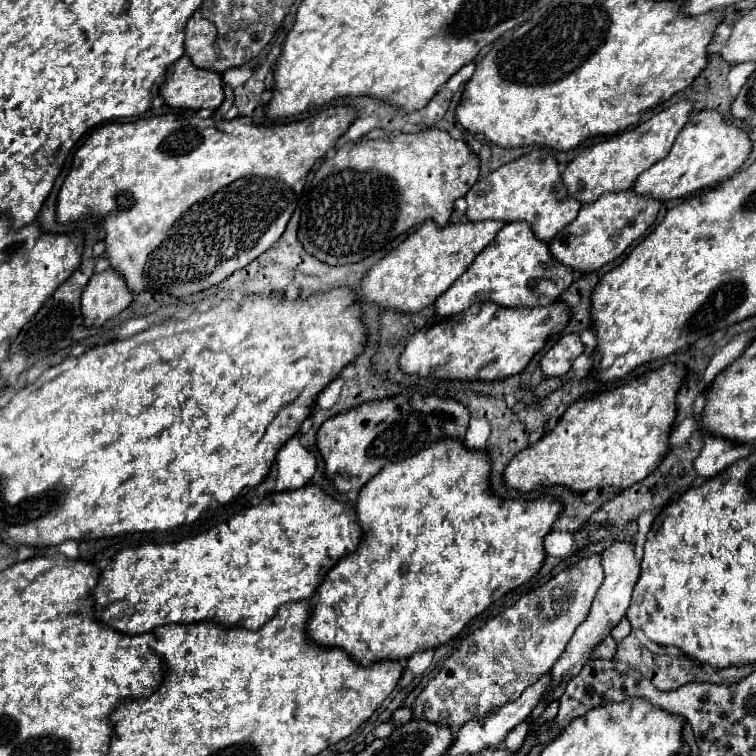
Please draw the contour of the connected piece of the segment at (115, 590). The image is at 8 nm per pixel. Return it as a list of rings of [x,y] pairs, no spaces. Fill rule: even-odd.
[[[303,486],[291,492],[273,492],[269,494],[259,506],[251,506],[239,514],[235,514],[233,518],[229,518],[223,524],[217,524],[215,528],[201,532],[193,538],[185,538],[181,542],[173,542],[173,544],[145,544],[139,548],[123,548],[115,554],[115,558],[109,562],[109,566],[101,572],[97,586],[91,590],[91,596],[95,600],[95,616],[99,622],[103,622],[105,626],[109,624],[109,628],[115,628],[117,632],[123,634],[143,634],[143,632],[151,632],[157,626],[167,626],[167,624],[197,624],[197,622],[217,622],[221,628],[245,628],[245,630],[257,630],[261,628],[267,620],[271,620],[277,612],[277,608],[281,604],[287,602],[299,602],[299,600],[307,600],[315,594],[317,586],[321,584],[321,580],[325,578],[325,574],[347,554],[351,554],[357,544],[361,540],[361,528],[355,520],[355,510],[351,510],[349,506],[343,506],[341,502],[333,500],[331,496],[327,496],[323,490],[319,490],[317,486]]]

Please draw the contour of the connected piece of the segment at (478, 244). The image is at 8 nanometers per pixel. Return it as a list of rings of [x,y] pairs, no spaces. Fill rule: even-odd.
[[[427,220],[419,226],[419,230],[409,234],[397,248],[369,268],[361,280],[361,292],[367,302],[403,314],[415,314],[423,308],[429,308],[469,268],[475,256],[495,238],[495,232],[503,226],[505,224],[501,222],[485,220],[437,228],[431,220]]]

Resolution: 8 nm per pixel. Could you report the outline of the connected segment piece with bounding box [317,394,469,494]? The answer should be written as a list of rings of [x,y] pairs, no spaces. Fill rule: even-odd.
[[[399,396],[383,402],[367,402],[349,412],[337,414],[321,424],[317,432],[317,450],[325,462],[325,476],[339,494],[361,488],[385,464],[399,462],[429,448],[441,438],[465,436],[469,412],[455,400],[435,396]]]

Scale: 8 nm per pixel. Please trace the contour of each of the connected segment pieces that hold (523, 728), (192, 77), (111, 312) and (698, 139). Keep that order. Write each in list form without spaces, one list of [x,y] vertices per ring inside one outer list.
[[[521,722],[521,724],[519,724],[519,728],[517,728],[517,730],[513,728],[513,732],[505,738],[503,748],[505,748],[505,750],[509,750],[509,752],[519,750],[519,748],[523,746],[523,742],[525,742],[527,732],[529,732],[529,724],[527,724],[527,722]]]
[[[187,56],[169,66],[159,96],[175,110],[217,110],[223,102],[221,76],[211,70],[193,68]]]
[[[111,268],[101,274],[91,276],[83,296],[81,296],[81,314],[85,326],[103,326],[107,320],[123,312],[133,294],[129,292],[125,280]]]
[[[717,110],[695,112],[679,132],[671,152],[637,178],[633,192],[637,196],[649,196],[653,200],[667,202],[695,194],[705,188],[713,188],[715,184],[731,178],[747,160],[749,152],[751,142],[747,134],[735,124],[725,122]]]

